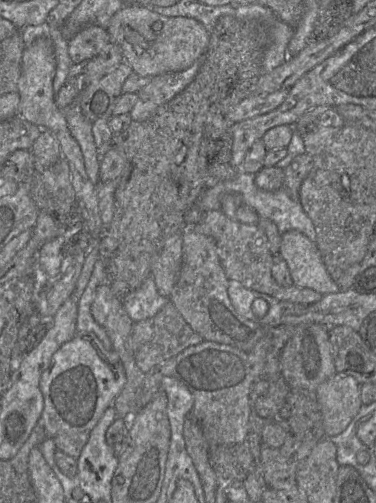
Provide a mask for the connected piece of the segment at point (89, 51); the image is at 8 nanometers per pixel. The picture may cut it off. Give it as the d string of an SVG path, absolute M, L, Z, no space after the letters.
M96 25L84 27L68 43L68 52L72 64L91 60L111 41L107 29Z

